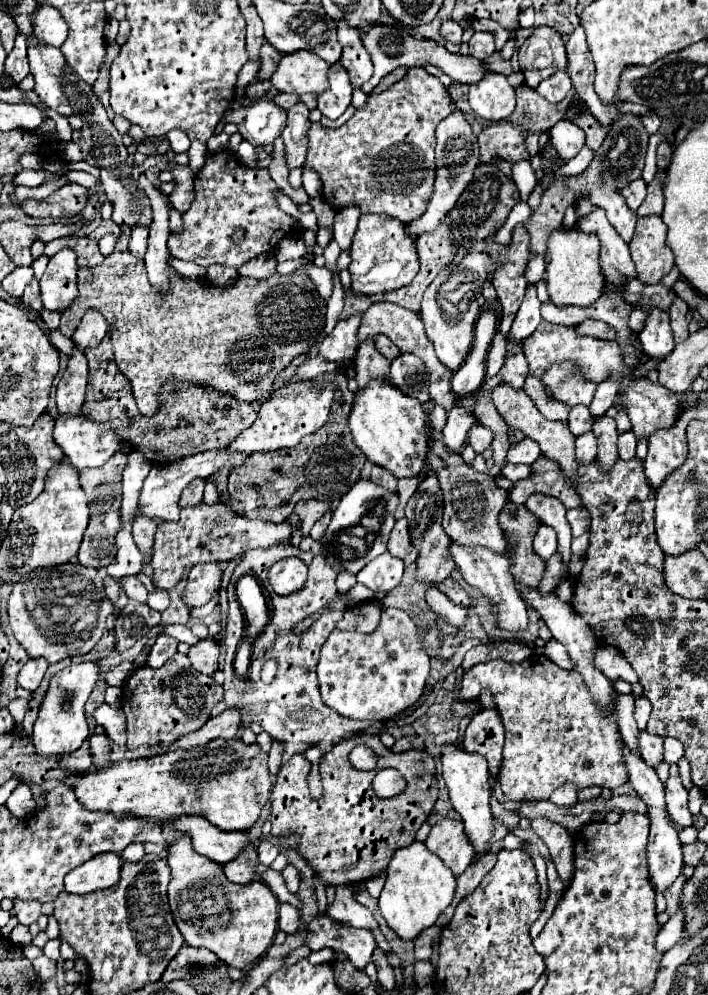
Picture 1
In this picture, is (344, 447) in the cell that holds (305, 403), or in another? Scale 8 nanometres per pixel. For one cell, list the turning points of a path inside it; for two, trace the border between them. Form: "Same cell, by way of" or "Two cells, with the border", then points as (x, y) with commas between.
Two cells, with the border (274, 450), (288, 449), (296, 446), (304, 436), (313, 434), (327, 422), (334, 395), (333, 386), (326, 386), (325, 388), (315, 387), (311, 380)

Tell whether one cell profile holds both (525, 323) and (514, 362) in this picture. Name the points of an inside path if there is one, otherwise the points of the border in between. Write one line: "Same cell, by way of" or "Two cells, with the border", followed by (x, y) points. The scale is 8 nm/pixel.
Two cells, with the border (510, 333), (512, 335), (512, 338), (514, 338), (514, 340), (517, 343), (522, 344)

